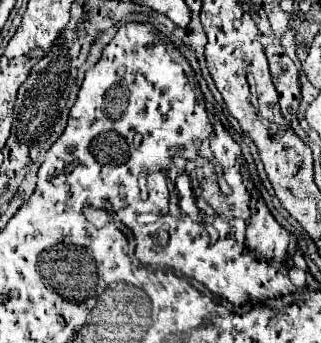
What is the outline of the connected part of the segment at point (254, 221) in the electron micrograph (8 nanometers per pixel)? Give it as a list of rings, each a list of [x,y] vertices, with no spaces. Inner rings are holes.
[[[259,198],[257,213],[251,215],[251,219],[247,221],[246,246],[251,251],[258,251],[266,260],[275,259],[284,262],[288,256],[287,247],[289,243],[295,243],[295,237],[287,229],[283,231],[281,229],[283,227],[273,219],[265,201]],[[279,231],[283,235],[281,239]]]

